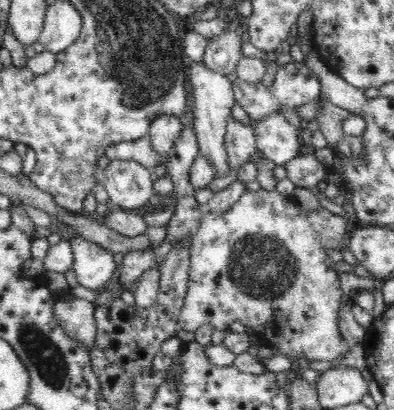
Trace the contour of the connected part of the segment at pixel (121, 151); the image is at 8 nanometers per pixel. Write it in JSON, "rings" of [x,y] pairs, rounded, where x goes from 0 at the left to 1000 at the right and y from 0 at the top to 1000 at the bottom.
{"rings":[[[381,332],[350,337],[340,346],[282,351],[266,366],[266,378],[282,390],[350,393],[381,415],[406,400],[409,390],[409,380],[386,361]]]}

